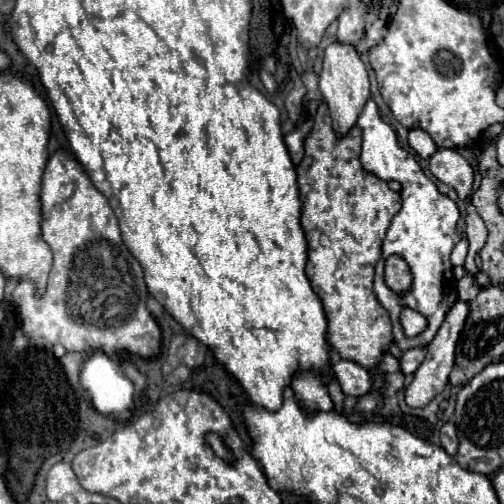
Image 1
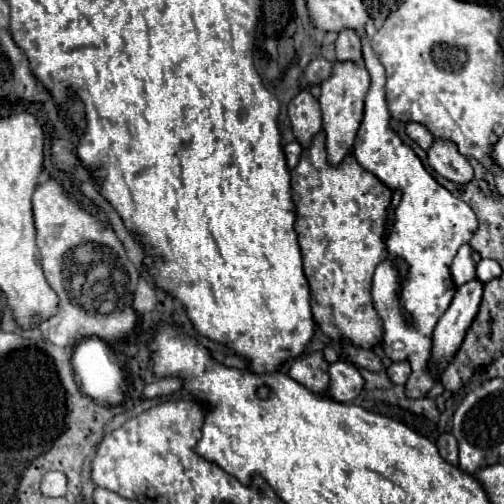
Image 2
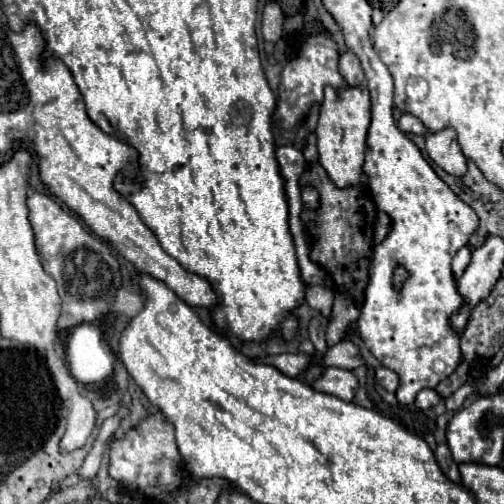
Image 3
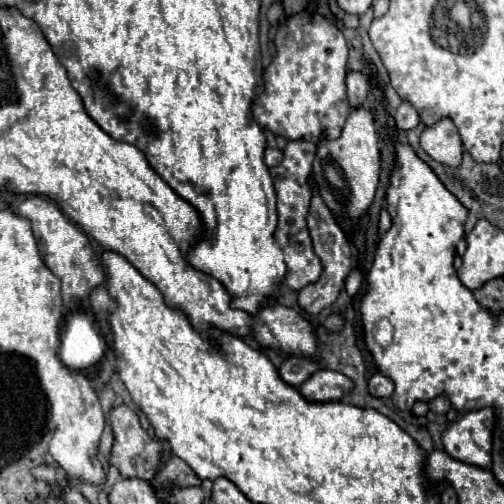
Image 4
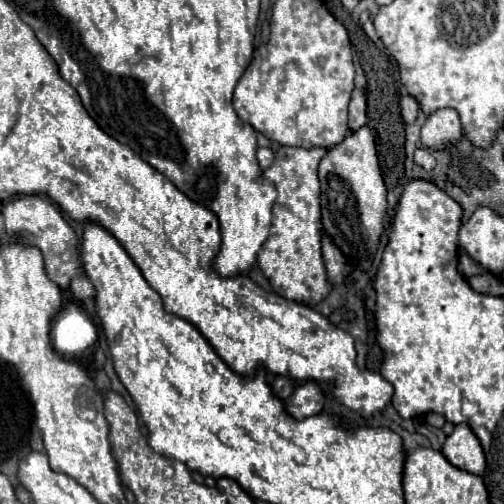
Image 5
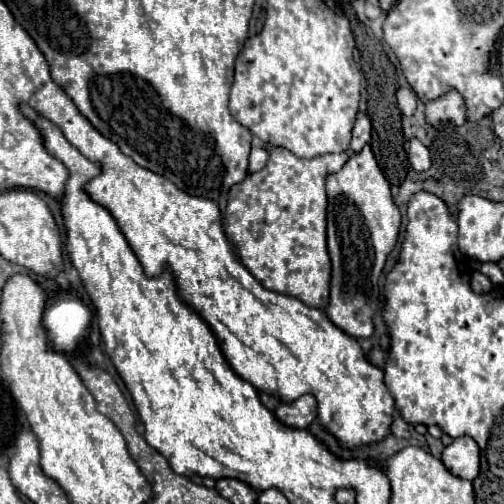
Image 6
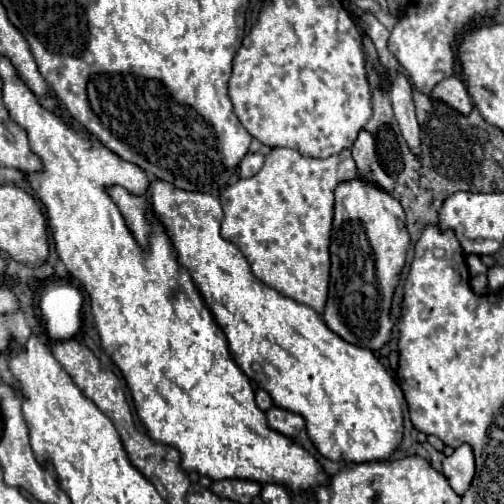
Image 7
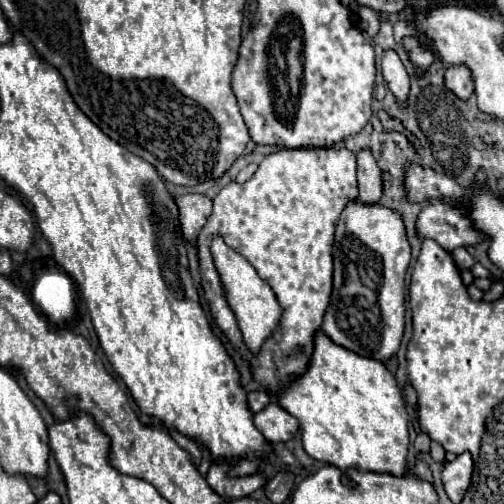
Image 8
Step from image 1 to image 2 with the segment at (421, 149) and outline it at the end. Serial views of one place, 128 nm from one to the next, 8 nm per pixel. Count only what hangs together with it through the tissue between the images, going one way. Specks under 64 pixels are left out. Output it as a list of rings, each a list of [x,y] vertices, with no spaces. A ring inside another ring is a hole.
[[[408,122],[406,124],[406,134],[424,150],[428,150],[432,146],[432,142],[434,142],[432,134],[422,124],[416,124],[416,122]]]

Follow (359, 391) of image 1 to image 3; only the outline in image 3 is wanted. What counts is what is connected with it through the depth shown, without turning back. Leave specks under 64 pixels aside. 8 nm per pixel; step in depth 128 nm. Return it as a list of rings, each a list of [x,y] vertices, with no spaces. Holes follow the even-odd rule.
[[[326,368],[322,372],[322,376],[318,376],[312,382],[312,388],[316,392],[340,396],[340,400],[348,400],[350,402],[354,398],[354,390],[358,388],[358,380],[356,380],[356,376],[350,370]]]

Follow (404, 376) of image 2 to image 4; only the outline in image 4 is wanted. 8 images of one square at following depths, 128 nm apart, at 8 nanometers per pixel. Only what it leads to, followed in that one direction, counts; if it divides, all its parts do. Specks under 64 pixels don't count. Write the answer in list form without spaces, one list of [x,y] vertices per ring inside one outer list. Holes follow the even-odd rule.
[[[376,372],[370,380],[368,380],[368,392],[376,398],[388,398],[394,392],[394,384],[390,378],[386,378],[384,374]]]

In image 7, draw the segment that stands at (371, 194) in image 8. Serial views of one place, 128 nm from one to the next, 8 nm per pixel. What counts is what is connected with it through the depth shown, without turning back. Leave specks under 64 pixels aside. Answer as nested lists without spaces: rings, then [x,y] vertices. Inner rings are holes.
[[[362,130],[352,146],[352,156],[354,156],[354,162],[358,166],[358,172],[360,172],[360,178],[368,184],[374,184],[378,188],[382,188],[384,192],[390,192],[392,190],[392,184],[394,180],[382,170],[382,166],[378,164],[378,158],[376,158],[376,150],[374,150],[374,138],[370,132]]]

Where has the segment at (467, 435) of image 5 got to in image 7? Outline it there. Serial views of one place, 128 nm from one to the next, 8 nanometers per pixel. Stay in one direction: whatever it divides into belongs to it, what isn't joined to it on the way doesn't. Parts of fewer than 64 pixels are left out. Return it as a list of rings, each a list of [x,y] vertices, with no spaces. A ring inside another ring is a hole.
[[[462,444],[454,450],[452,456],[444,458],[442,462],[442,474],[446,476],[452,490],[462,496],[474,478],[474,454],[468,444]]]

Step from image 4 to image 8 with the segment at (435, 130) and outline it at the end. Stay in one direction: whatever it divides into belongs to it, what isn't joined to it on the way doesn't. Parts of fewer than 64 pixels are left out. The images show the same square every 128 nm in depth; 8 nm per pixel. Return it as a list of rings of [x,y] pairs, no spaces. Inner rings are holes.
[[[464,64],[450,66],[444,78],[446,78],[446,86],[452,88],[452,92],[456,92],[456,96],[460,96],[462,100],[468,100],[468,96],[472,96],[474,80],[472,80],[470,70]]]

